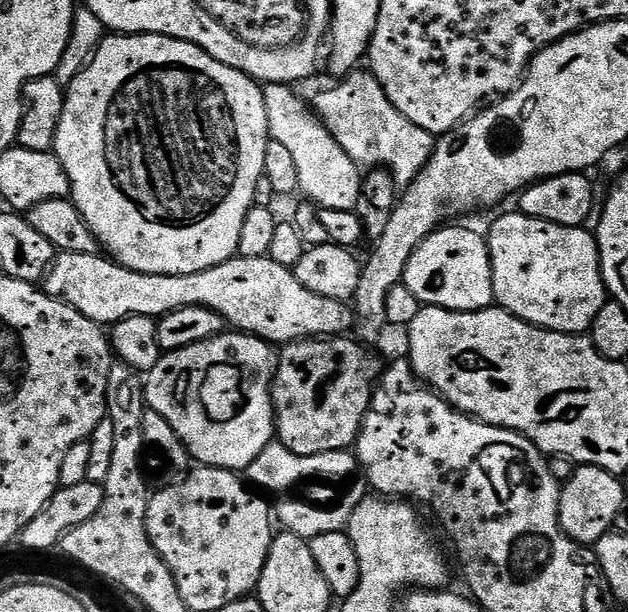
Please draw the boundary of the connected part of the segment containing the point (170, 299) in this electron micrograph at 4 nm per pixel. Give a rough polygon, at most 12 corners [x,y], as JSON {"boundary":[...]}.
{"boundary":[[59,252],[42,291],[100,326],[189,306],[275,346],[353,328],[266,256],[197,274]]}

